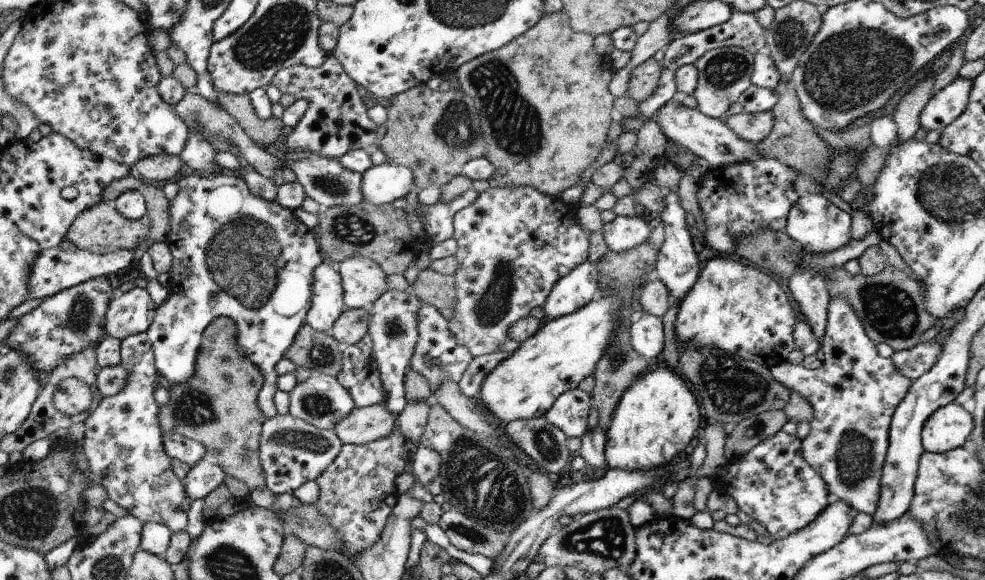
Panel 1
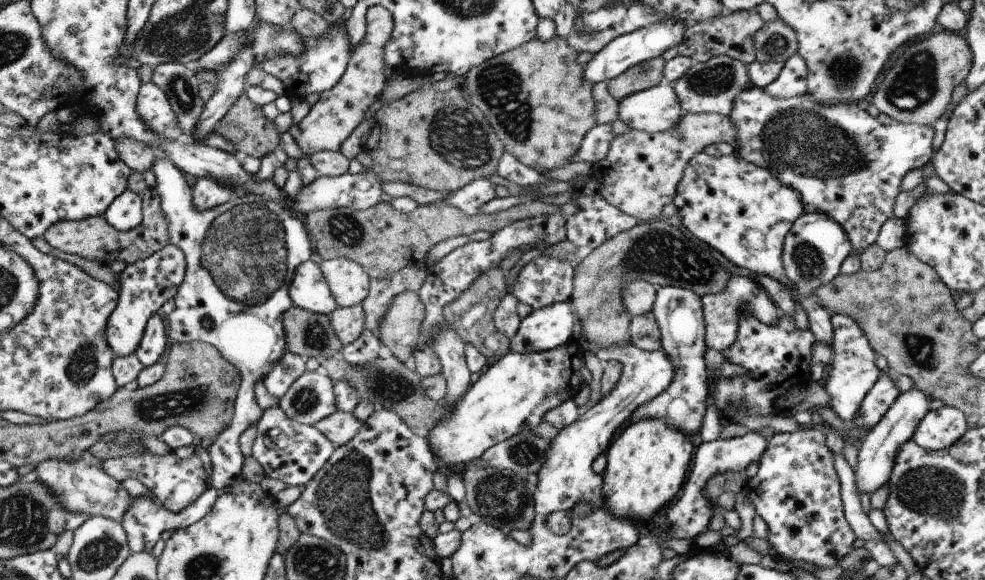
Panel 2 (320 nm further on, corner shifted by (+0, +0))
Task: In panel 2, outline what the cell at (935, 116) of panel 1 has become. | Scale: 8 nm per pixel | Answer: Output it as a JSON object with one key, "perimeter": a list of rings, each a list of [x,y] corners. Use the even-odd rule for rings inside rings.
{"perimeter":[[[752,85],[736,95],[728,117],[736,129],[735,152],[740,158],[765,168],[782,186],[795,190],[801,198],[804,213],[824,213],[842,225],[852,247],[848,260],[841,264],[842,275],[853,275],[861,270],[859,256],[877,242],[884,222],[895,217],[892,208],[896,196],[900,194],[902,178],[910,170],[922,168],[935,154],[933,126],[901,122],[885,126],[868,111],[862,110],[858,102],[828,106],[814,100],[808,92],[797,97],[777,99],[762,87]]]}

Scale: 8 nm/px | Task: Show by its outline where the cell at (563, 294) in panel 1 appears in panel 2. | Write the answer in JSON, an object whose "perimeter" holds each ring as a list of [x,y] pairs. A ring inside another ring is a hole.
{"perimeter":[[[556,303],[533,310],[521,320],[509,348],[520,354],[558,349],[572,340],[572,328],[577,321],[571,303]]]}

